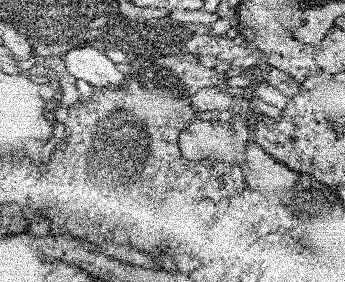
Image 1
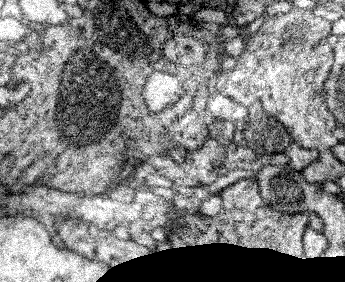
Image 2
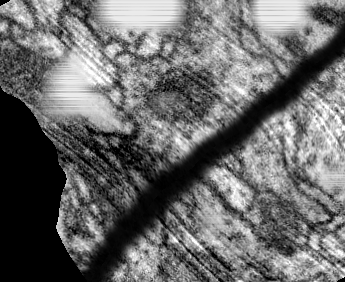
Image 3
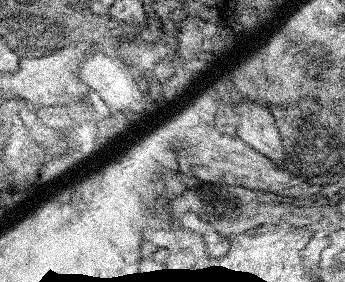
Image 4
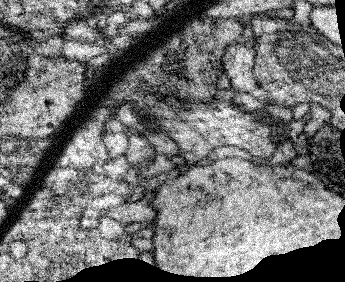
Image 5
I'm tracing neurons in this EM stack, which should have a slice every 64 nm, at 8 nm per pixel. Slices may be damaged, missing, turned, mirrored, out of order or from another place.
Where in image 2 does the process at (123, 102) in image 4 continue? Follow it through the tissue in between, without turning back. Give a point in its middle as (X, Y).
(42, 7)

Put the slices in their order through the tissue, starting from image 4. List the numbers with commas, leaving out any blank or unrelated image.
4, 5, 3, 1, 2

